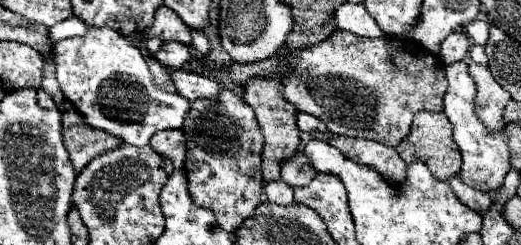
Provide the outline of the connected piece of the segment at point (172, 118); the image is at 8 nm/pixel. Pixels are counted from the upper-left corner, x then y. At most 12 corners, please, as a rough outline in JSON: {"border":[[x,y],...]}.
{"border":[[108,27],[58,41],[62,95],[84,123],[148,145],[190,101],[156,87]]}

